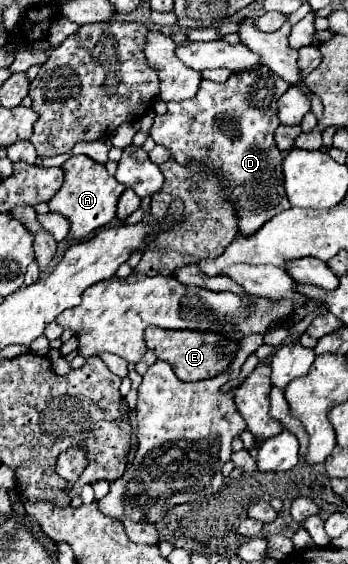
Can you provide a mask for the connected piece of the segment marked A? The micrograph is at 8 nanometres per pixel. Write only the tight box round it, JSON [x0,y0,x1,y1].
[48,156,126,238]

